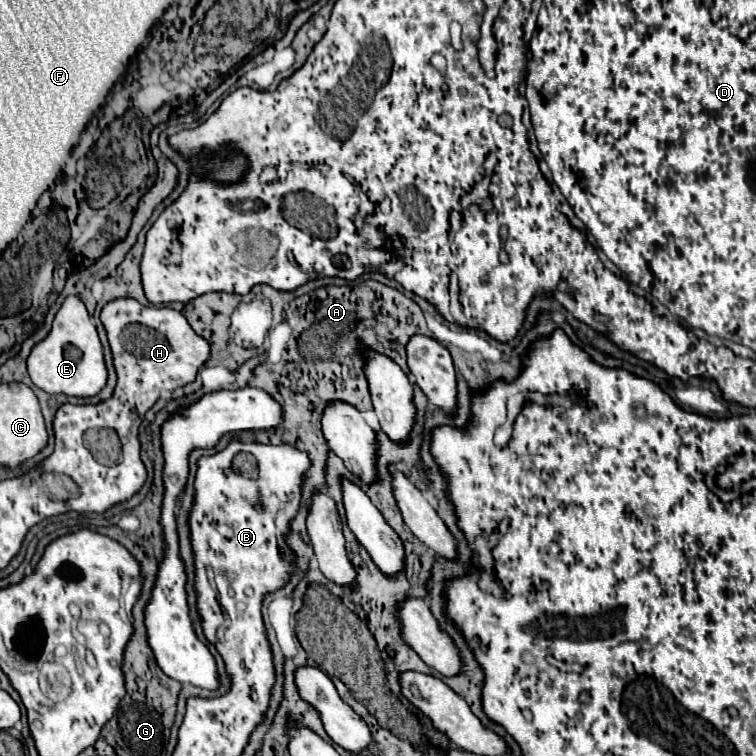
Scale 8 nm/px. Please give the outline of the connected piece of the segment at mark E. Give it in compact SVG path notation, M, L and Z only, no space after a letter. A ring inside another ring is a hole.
M67 296L55 314L49 334L31 348L27 370L35 386L47 394L67 396L95 396L107 382L107 368L103 362L103 348L97 330L87 314L85 304L77 296Z

